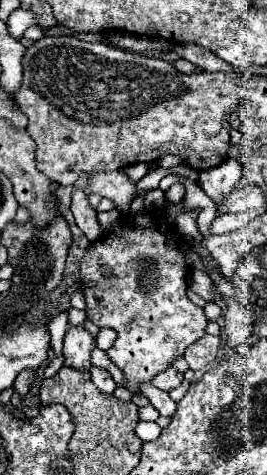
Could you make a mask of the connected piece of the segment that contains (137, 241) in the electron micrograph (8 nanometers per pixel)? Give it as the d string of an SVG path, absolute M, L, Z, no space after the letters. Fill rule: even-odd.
M170 218L154 220L150 228L134 226L128 222L126 226L122 226L122 230L118 230L118 234L106 234L98 238L80 260L80 278L86 286L84 290L86 318L100 328L107 327L116 330L118 338L108 350L108 356L124 372L126 382L128 382L126 388L130 392L138 392L140 382L150 382L154 374L170 368L174 358L184 354L184 348L188 348L192 342L196 342L198 338L206 334L204 328L208 320L204 316L204 310L192 304L192 300L186 296L190 266L180 246L168 246L168 238L178 238ZM102 264L110 266L116 278L112 280L104 278L100 274Z

